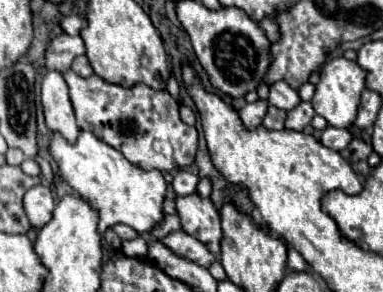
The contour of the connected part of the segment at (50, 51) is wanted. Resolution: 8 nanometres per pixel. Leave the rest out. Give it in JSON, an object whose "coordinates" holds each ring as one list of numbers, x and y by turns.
{"coordinates":[[61,34,49,42,47,48,47,70,65,72,75,56,85,54,85,44,81,36]]}

